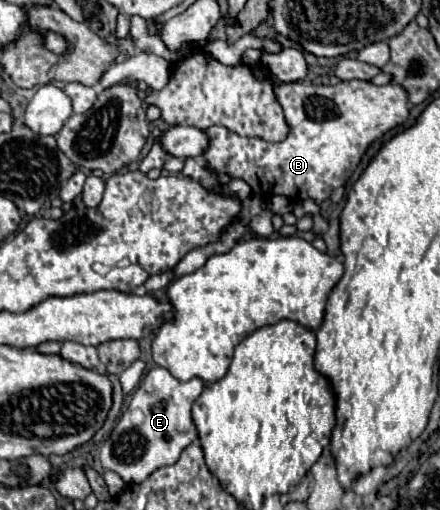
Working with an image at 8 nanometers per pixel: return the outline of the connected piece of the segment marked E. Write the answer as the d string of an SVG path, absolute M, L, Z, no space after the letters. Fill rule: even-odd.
M155 366L147 372L145 382L139 384L131 396L129 406L123 410L117 426L107 442L101 446L101 466L123 478L125 484L139 484L163 466L171 466L179 460L181 452L197 440L197 428L191 420L191 404L203 392L199 378L179 382L167 372L167 368ZM111 442L111 444L109 444Z

